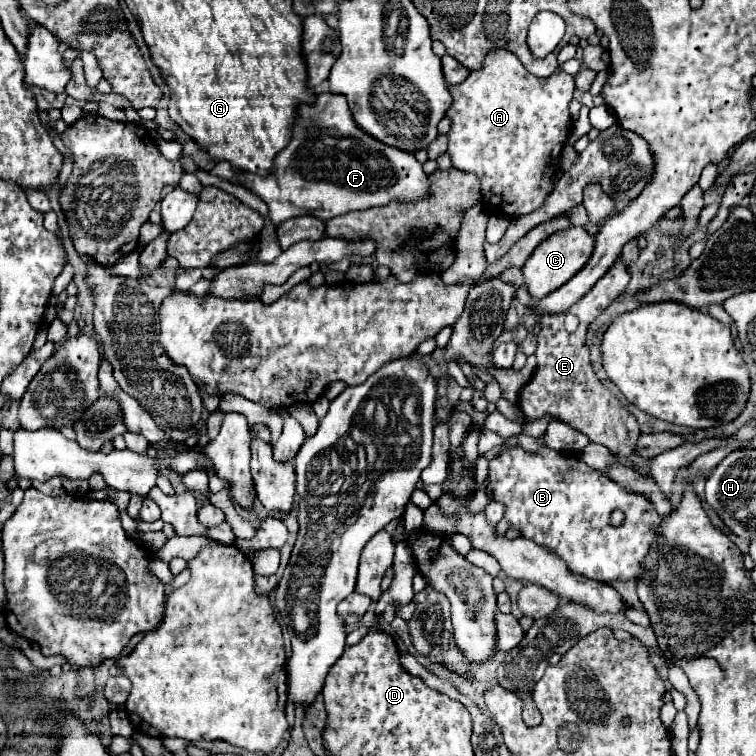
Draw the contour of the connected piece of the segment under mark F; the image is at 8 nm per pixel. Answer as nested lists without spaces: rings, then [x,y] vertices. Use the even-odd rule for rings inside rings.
[[[319,93],[313,97],[311,103],[297,105],[295,123],[291,127],[291,141],[273,159],[273,171],[269,171],[265,177],[249,171],[235,171],[235,177],[245,189],[249,189],[253,195],[261,197],[267,203],[269,217],[275,227],[291,217],[299,217],[307,213],[323,221],[329,221],[331,217],[349,211],[369,209],[373,205],[387,205],[393,199],[417,201],[429,191],[427,173],[423,171],[415,155],[401,151],[397,147],[389,147],[379,139],[371,137],[369,133],[365,133],[355,123],[345,95],[337,95],[337,93]]]

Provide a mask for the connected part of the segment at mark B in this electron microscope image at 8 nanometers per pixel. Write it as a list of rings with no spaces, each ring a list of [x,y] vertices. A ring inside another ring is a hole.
[[[521,445],[505,447],[495,459],[489,461],[489,487],[493,489],[493,501],[505,505],[505,519],[509,521],[511,529],[519,529],[521,537],[553,551],[573,573],[601,583],[625,583],[639,579],[645,573],[645,557],[661,539],[661,515],[645,495],[627,491],[625,487],[609,481],[600,471],[589,467],[579,457],[549,449],[547,445],[541,445],[535,453],[525,451]],[[613,509],[621,509],[625,513],[621,525],[611,525]]]

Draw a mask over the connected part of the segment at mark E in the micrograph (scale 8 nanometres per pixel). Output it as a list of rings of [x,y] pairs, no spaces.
[[[619,257],[609,267],[609,271],[593,285],[593,289],[585,297],[581,297],[577,305],[573,305],[573,309],[567,309],[565,313],[561,313],[561,317],[545,317],[545,321],[539,323],[541,333],[537,337],[539,341],[535,351],[539,365],[533,379],[519,393],[519,407],[529,419],[537,419],[549,413],[551,417],[569,423],[577,431],[585,433],[589,441],[601,443],[609,447],[611,453],[623,455],[629,461],[633,461],[635,471],[647,473],[651,459],[641,457],[635,451],[637,439],[641,435],[639,425],[635,417],[629,415],[629,411],[599,383],[589,363],[589,351],[585,349],[585,335],[589,323],[595,321],[595,317],[627,289],[629,279],[631,279],[629,267]]]

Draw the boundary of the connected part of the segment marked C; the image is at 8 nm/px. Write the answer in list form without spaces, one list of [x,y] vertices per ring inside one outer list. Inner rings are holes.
[[[569,227],[565,231],[557,231],[551,237],[547,237],[527,259],[523,265],[523,277],[525,287],[533,299],[545,297],[545,293],[553,293],[553,289],[559,289],[585,261],[589,259],[589,253],[593,251],[593,235],[585,233],[585,227]]]

